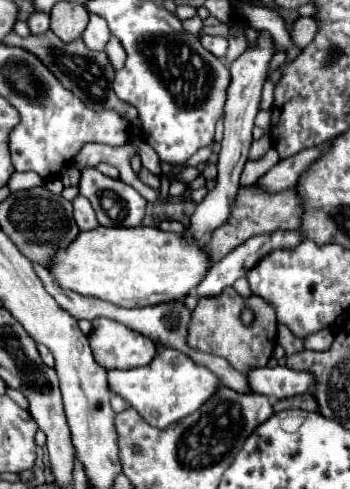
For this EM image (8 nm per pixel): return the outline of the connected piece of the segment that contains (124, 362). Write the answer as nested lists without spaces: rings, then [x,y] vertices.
[[[105,317],[93,321],[89,343],[93,357],[107,371],[143,367],[157,353],[151,339],[145,339],[145,335]]]

